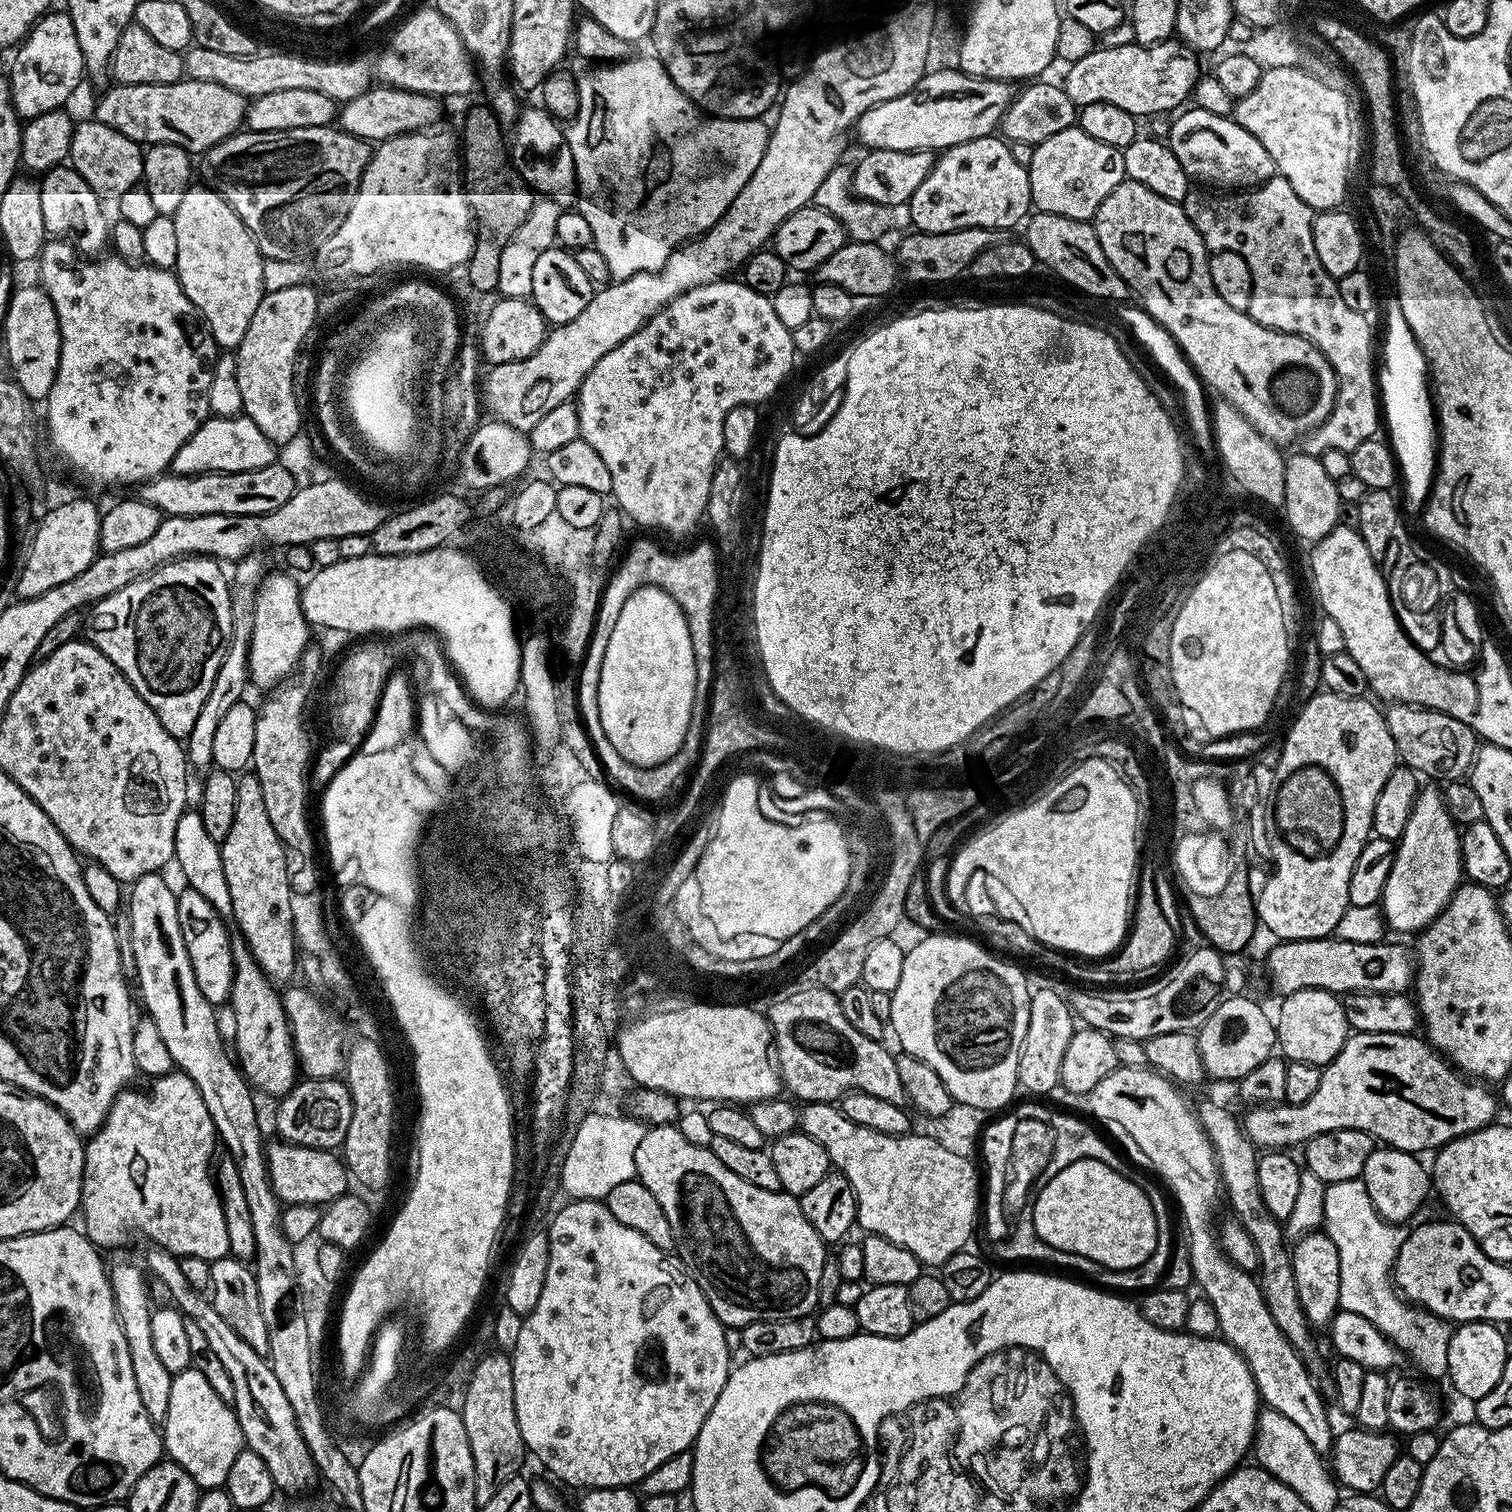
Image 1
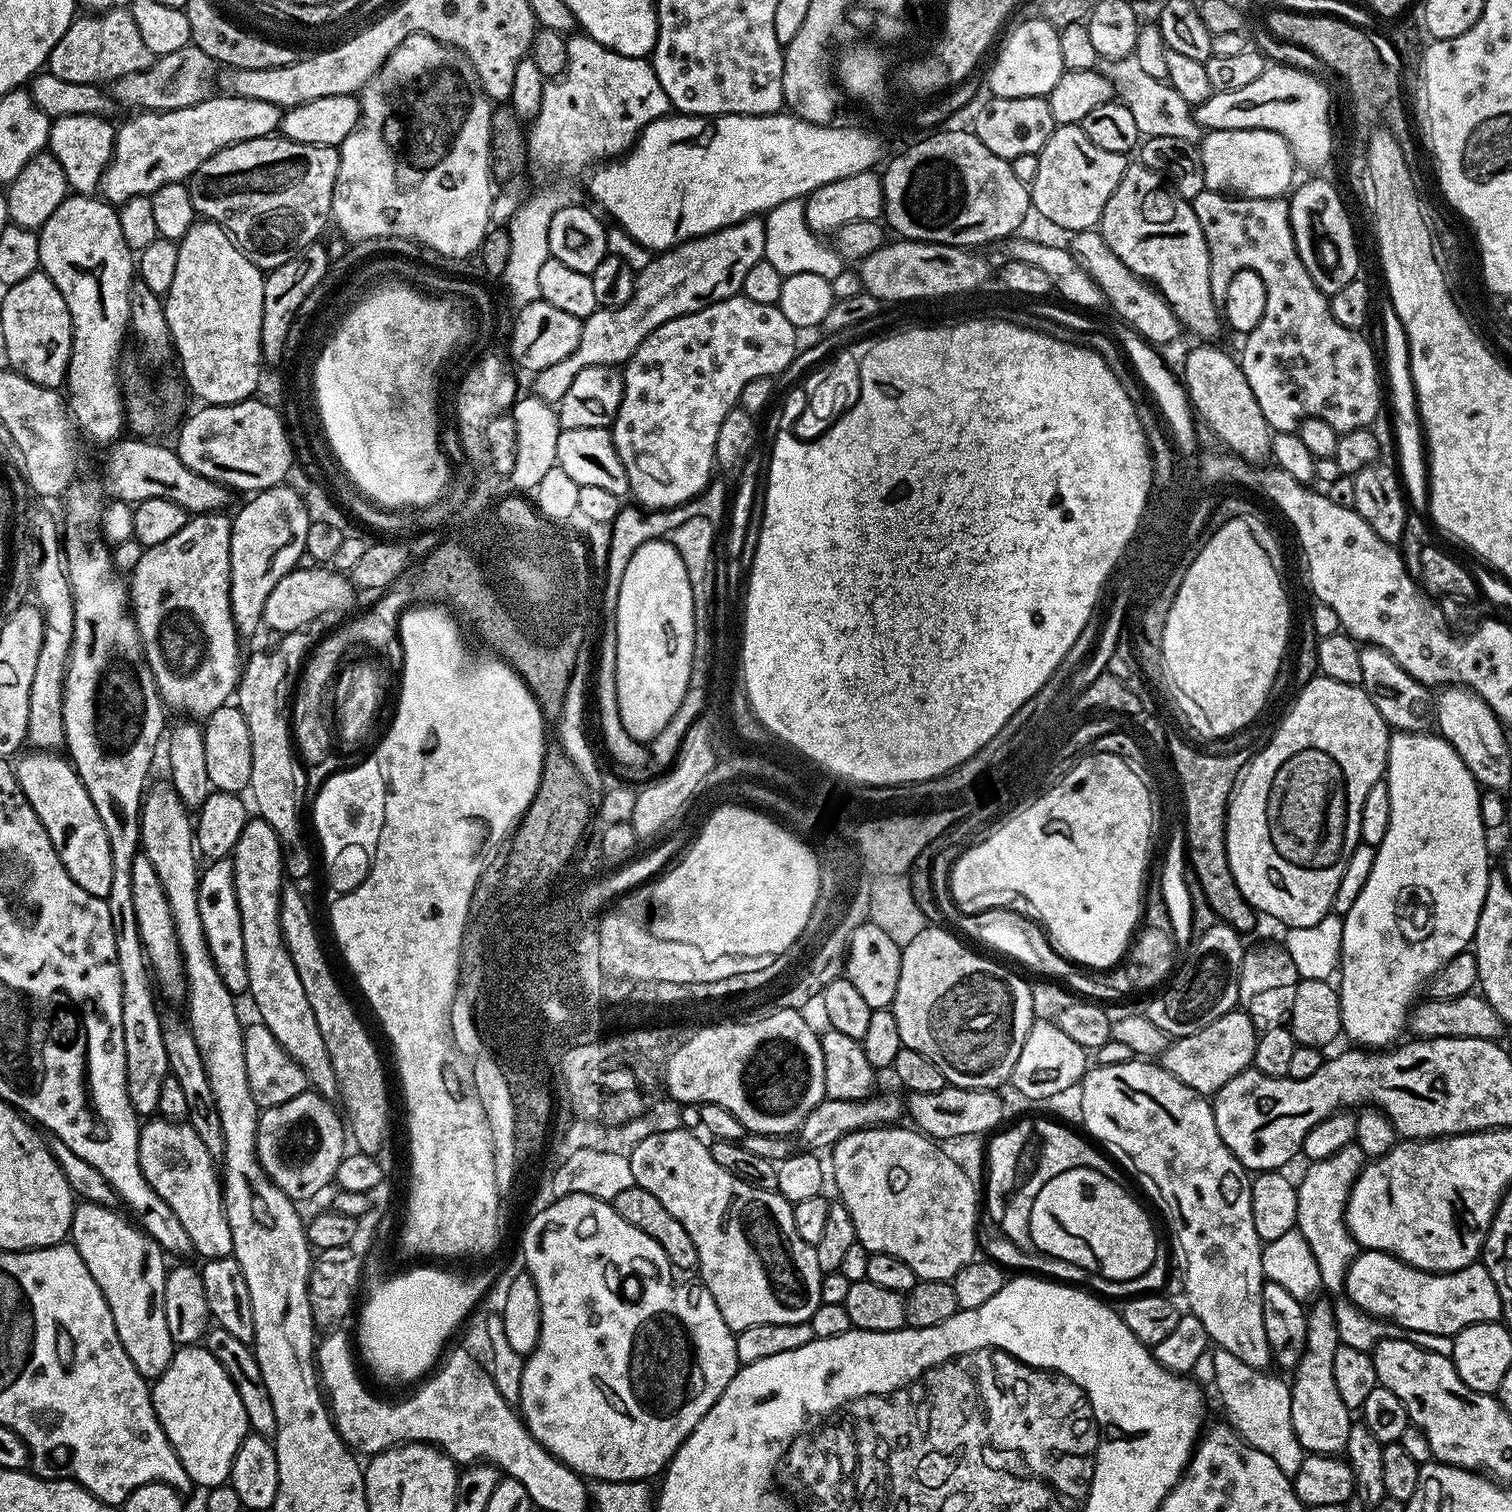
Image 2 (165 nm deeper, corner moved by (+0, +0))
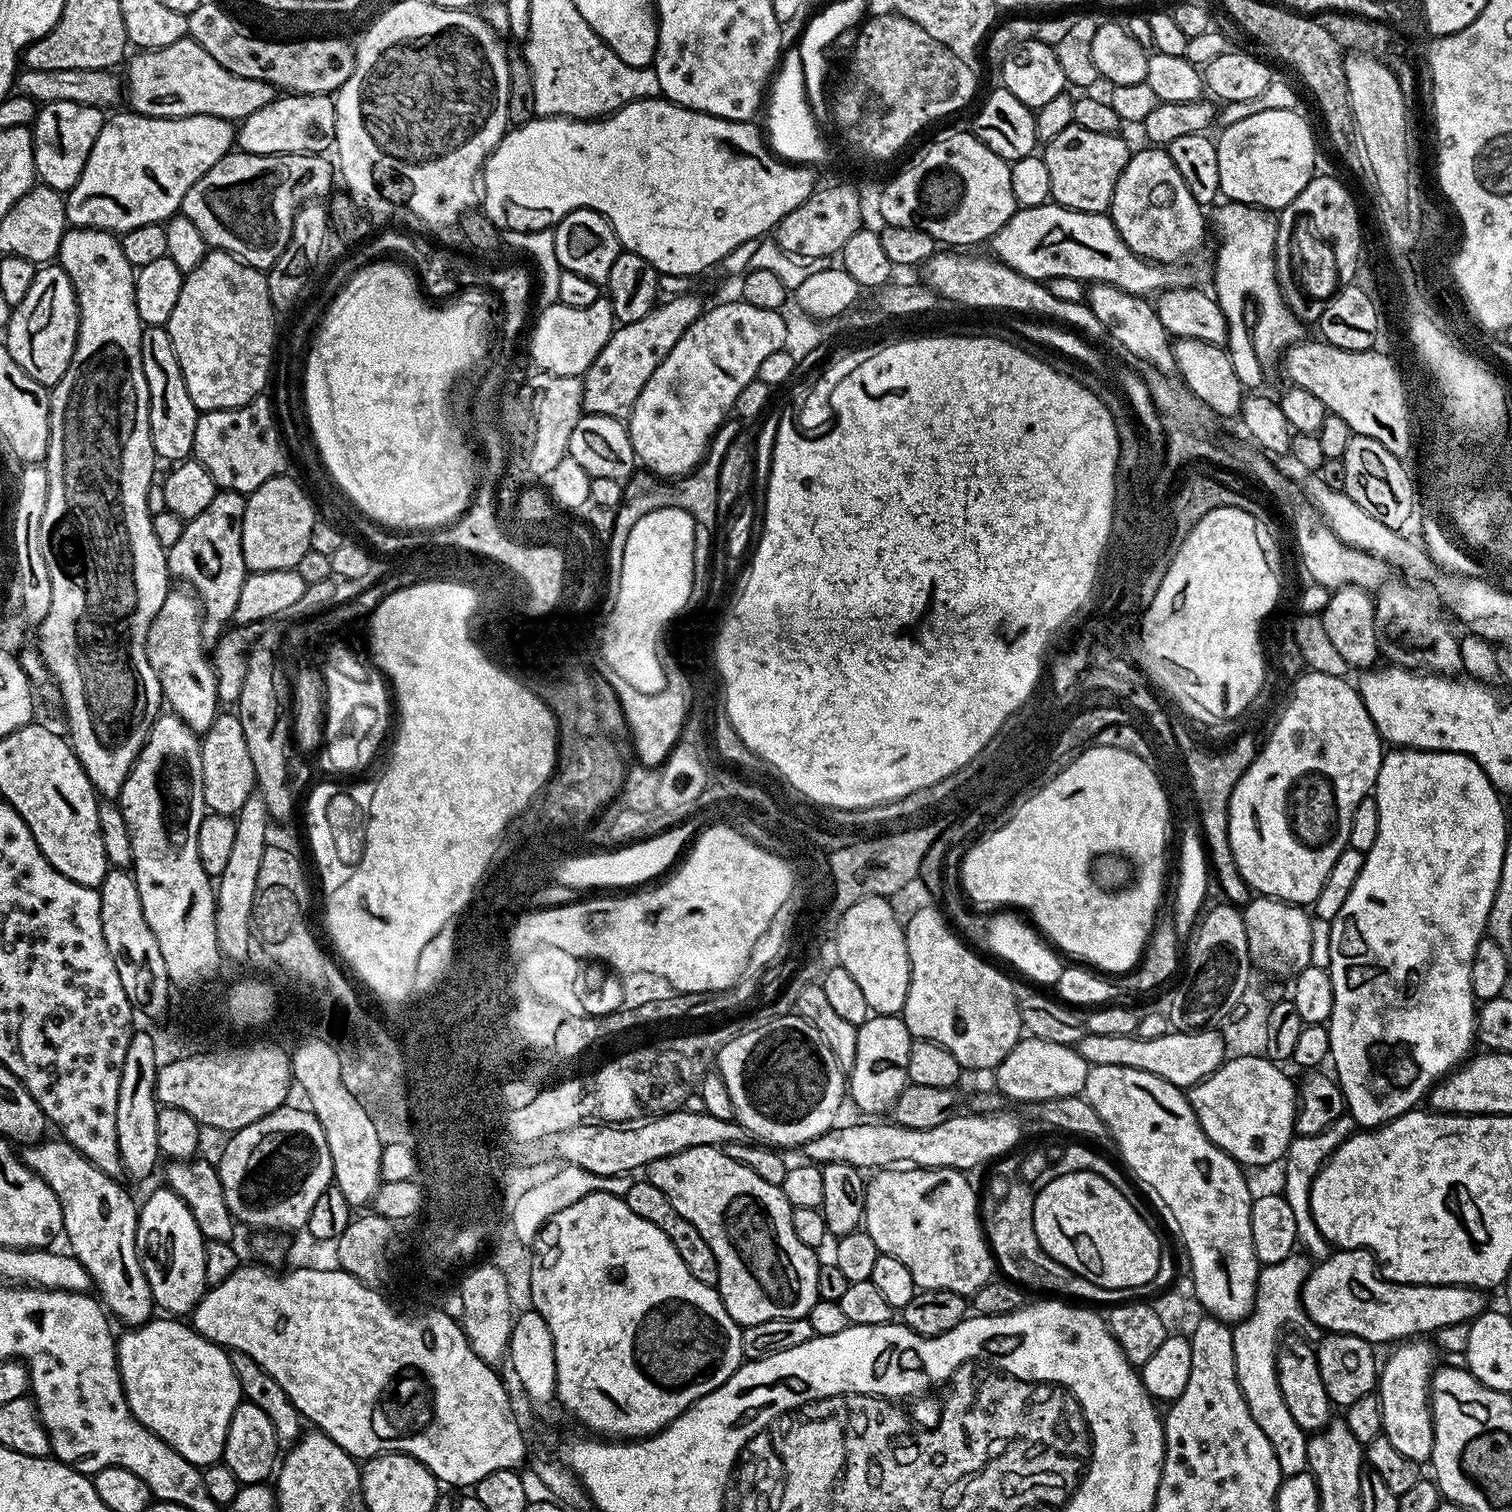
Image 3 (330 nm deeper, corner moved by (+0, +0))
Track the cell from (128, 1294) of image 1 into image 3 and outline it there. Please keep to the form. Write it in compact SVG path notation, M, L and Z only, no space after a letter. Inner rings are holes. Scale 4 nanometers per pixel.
M63 1138L48 1139L41 1139L39 1142L25 1147L22 1159L24 1165L43 1178L50 1186L50 1190L54 1190L54 1194L62 1206L63 1235L68 1236L68 1244L72 1247L69 1248L71 1255L75 1256L78 1262L82 1262L82 1266L90 1273L95 1291L98 1293L103 1307L115 1319L117 1316L124 1326L147 1324L149 1320L153 1319L154 1305L150 1294L150 1282L146 1282L146 1274L140 1265L140 1255L136 1252L137 1201L132 1201L132 1196L126 1189L119 1188L113 1177L107 1176L101 1168L91 1164L67 1140Z

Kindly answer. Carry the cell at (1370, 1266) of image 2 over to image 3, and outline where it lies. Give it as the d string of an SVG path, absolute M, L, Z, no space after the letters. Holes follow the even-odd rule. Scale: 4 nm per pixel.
M1350 1248L1333 1251L1327 1260L1319 1261L1309 1271L1302 1293L1302 1307L1309 1321L1324 1328L1320 1330L1325 1333L1349 1332L1373 1346L1381 1346L1380 1344L1391 1345L1405 1338L1428 1334L1424 1332L1436 1332L1439 1328L1450 1327L1451 1324L1467 1325L1485 1311L1484 1296L1481 1289L1465 1288L1462 1284L1396 1284L1380 1275L1371 1252L1363 1248Z

